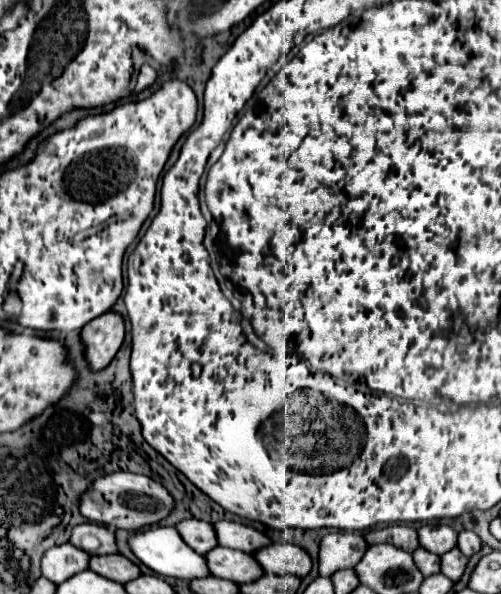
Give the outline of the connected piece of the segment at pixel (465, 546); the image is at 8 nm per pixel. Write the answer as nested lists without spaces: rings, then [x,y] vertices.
[[[465,530],[465,532],[459,532],[457,548],[463,552],[463,556],[471,556],[471,554],[479,552],[479,548],[481,548],[481,540],[479,540],[477,534]]]

